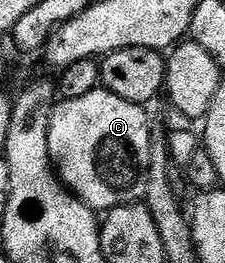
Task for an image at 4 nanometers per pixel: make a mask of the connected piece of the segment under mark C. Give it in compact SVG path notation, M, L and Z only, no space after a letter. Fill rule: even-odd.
M97 88L81 99L60 100L49 123L49 155L59 180L90 209L106 211L143 201L149 187L151 130L148 110Z

